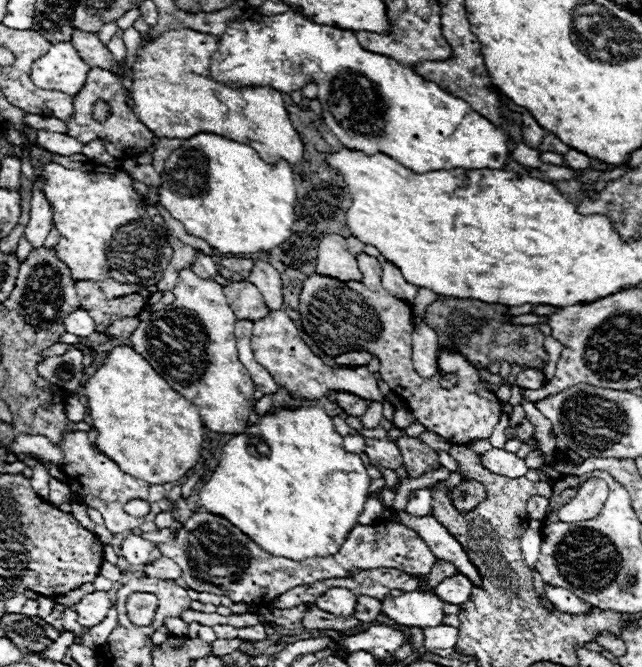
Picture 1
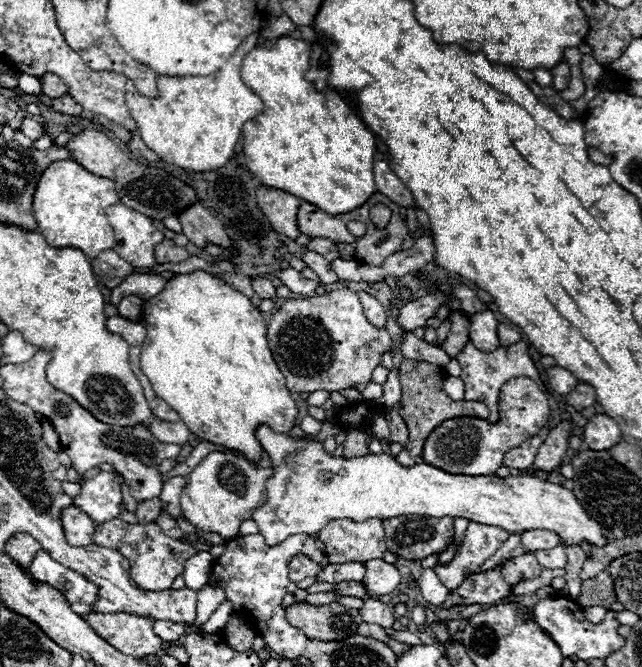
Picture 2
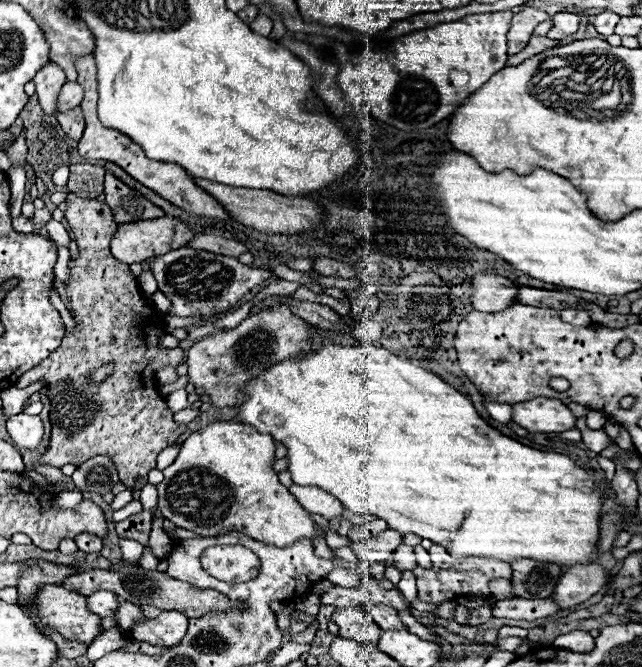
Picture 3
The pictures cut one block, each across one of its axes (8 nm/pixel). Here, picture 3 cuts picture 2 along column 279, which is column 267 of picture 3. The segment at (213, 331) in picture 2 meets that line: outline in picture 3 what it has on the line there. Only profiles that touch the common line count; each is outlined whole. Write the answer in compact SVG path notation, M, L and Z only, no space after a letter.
M330 342L320 344L312 348L308 354L304 354L302 358L282 360L274 364L254 380L246 382L242 390L244 390L244 400L234 406L238 410L238 420L258 428L260 432L270 432L276 442L286 446L288 472L292 474L294 484L318 486L330 492L342 502L344 510L348 510L350 514L376 514L388 522L388 528L400 534L412 532L418 534L420 538L428 538L434 544L444 546L454 558L478 556L478 558L496 558L504 562L530 558L530 560L558 562L564 566L586 564L596 558L596 536L598 536L598 520L602 510L602 492L596 486L596 482L586 474L586 470L576 466L576 462L564 454L534 450L500 434L496 428L488 426L478 416L468 396L460 394L456 388L446 384L430 370L420 368L410 360L396 356L386 348L376 348L374 344L362 344L362 346L344 346Z

